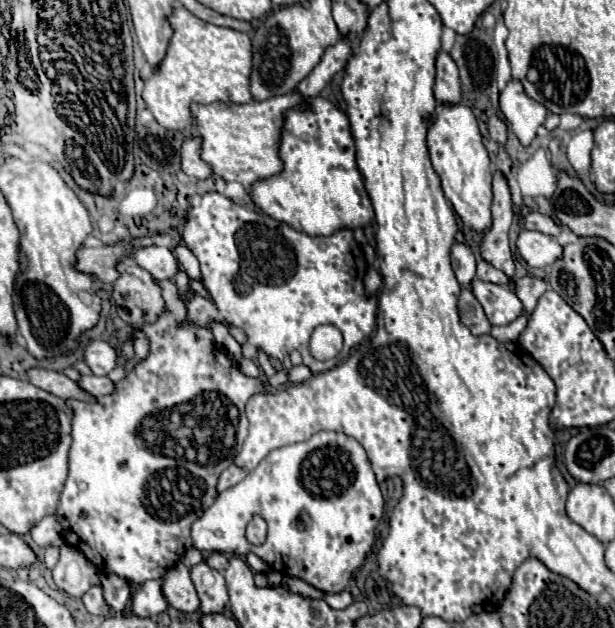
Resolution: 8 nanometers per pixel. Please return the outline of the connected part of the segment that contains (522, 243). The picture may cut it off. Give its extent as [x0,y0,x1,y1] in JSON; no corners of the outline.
[516,229,562,267]

